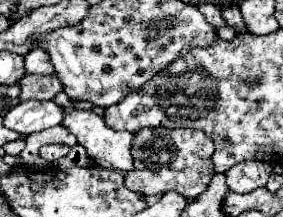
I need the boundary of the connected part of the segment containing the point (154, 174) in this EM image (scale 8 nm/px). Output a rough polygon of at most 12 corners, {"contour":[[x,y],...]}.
{"contour":[[140,129],[124,185],[196,199],[214,173],[200,129]]}

